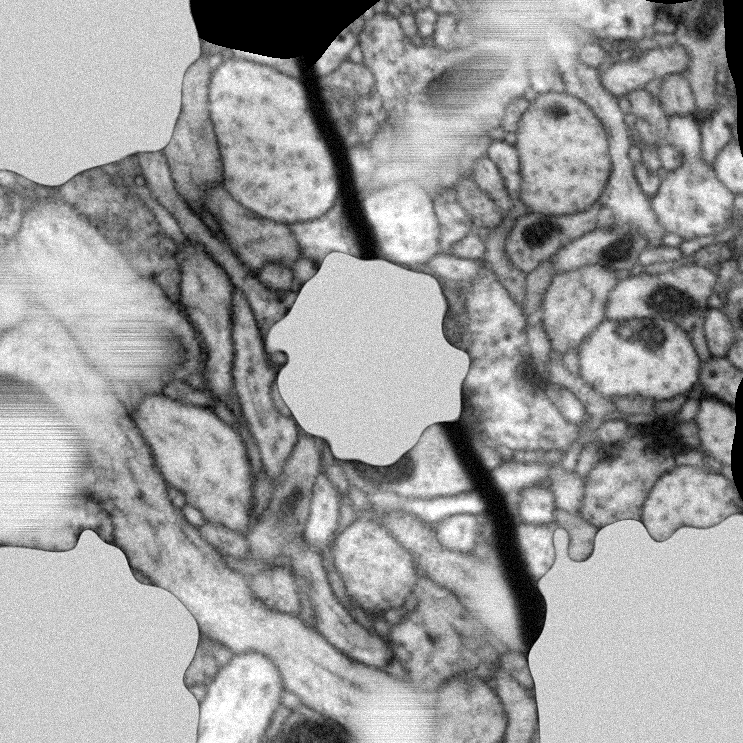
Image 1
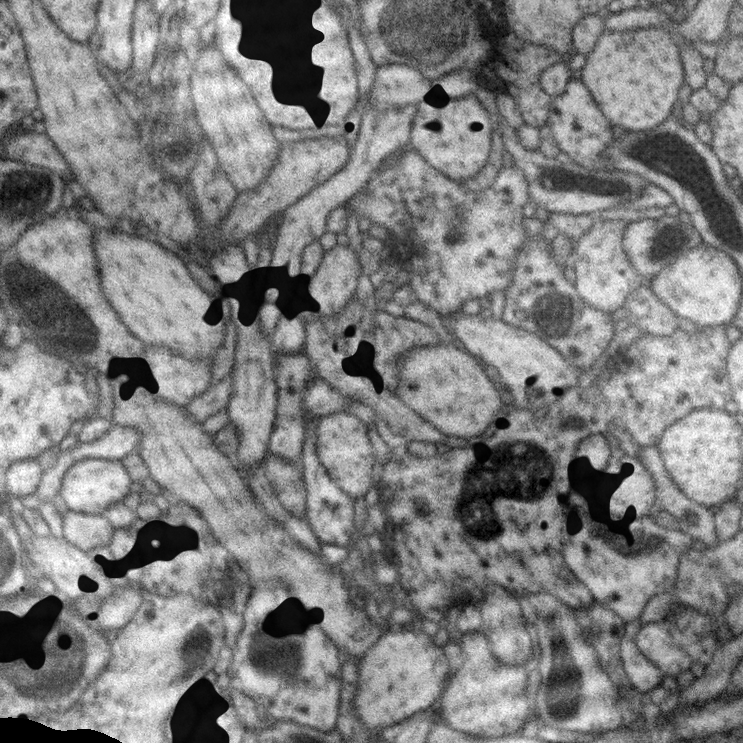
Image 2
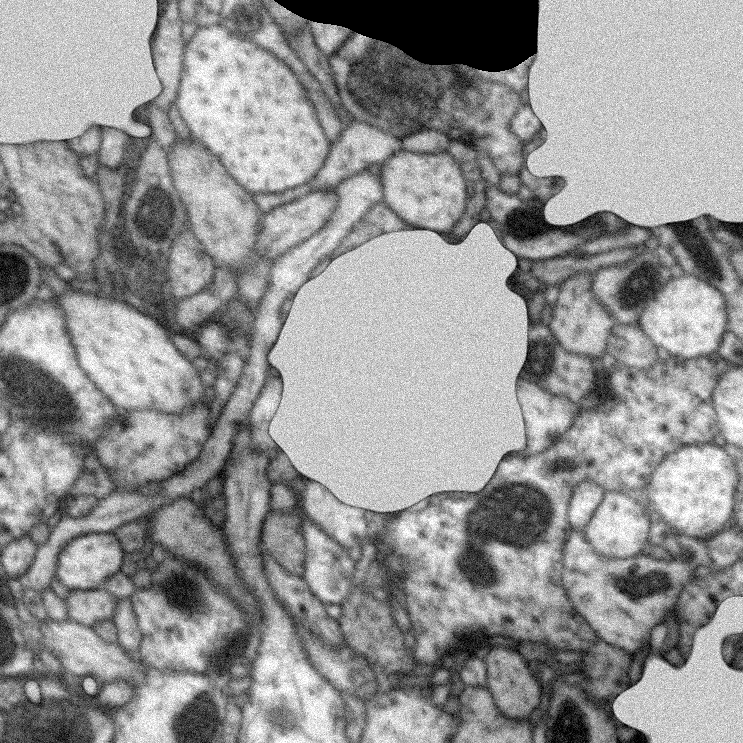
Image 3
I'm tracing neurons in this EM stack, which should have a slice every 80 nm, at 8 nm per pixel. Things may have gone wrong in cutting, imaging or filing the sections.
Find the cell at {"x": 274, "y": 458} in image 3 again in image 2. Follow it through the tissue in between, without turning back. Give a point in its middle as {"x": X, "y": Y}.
{"x": 321, "y": 401}

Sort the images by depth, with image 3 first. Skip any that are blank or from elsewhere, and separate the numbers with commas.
3, 2, 1

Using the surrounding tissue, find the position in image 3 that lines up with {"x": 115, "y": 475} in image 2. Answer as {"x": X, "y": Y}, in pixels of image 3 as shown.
{"x": 110, "y": 550}

